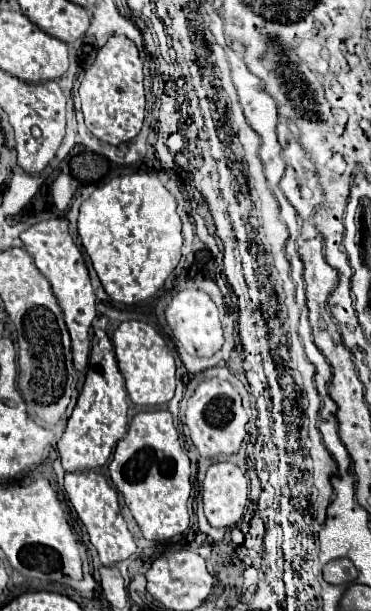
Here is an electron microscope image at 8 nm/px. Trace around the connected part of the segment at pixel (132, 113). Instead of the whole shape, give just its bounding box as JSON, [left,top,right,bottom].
[81,35,145,145]

